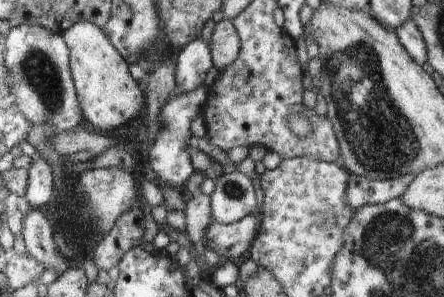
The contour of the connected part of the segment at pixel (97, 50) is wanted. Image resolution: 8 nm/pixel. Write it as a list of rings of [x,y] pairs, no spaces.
[[[79,21],[61,34],[70,49],[70,68],[78,100],[85,116],[85,125],[99,132],[111,134],[117,128],[133,122],[143,106],[143,92],[129,74],[127,61],[113,45],[106,33],[95,23]]]

